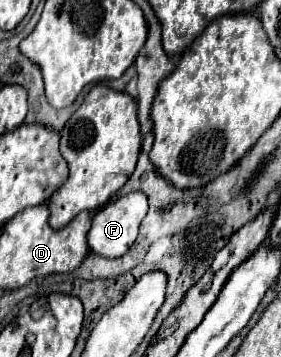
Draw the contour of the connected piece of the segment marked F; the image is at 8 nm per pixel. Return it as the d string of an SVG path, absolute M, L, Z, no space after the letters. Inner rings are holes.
M129 193L123 195L115 201L109 201L105 207L101 207L91 221L91 231L89 231L89 247L95 255L101 257L123 257L127 249L135 243L139 225L147 213L147 197L143 193Z

